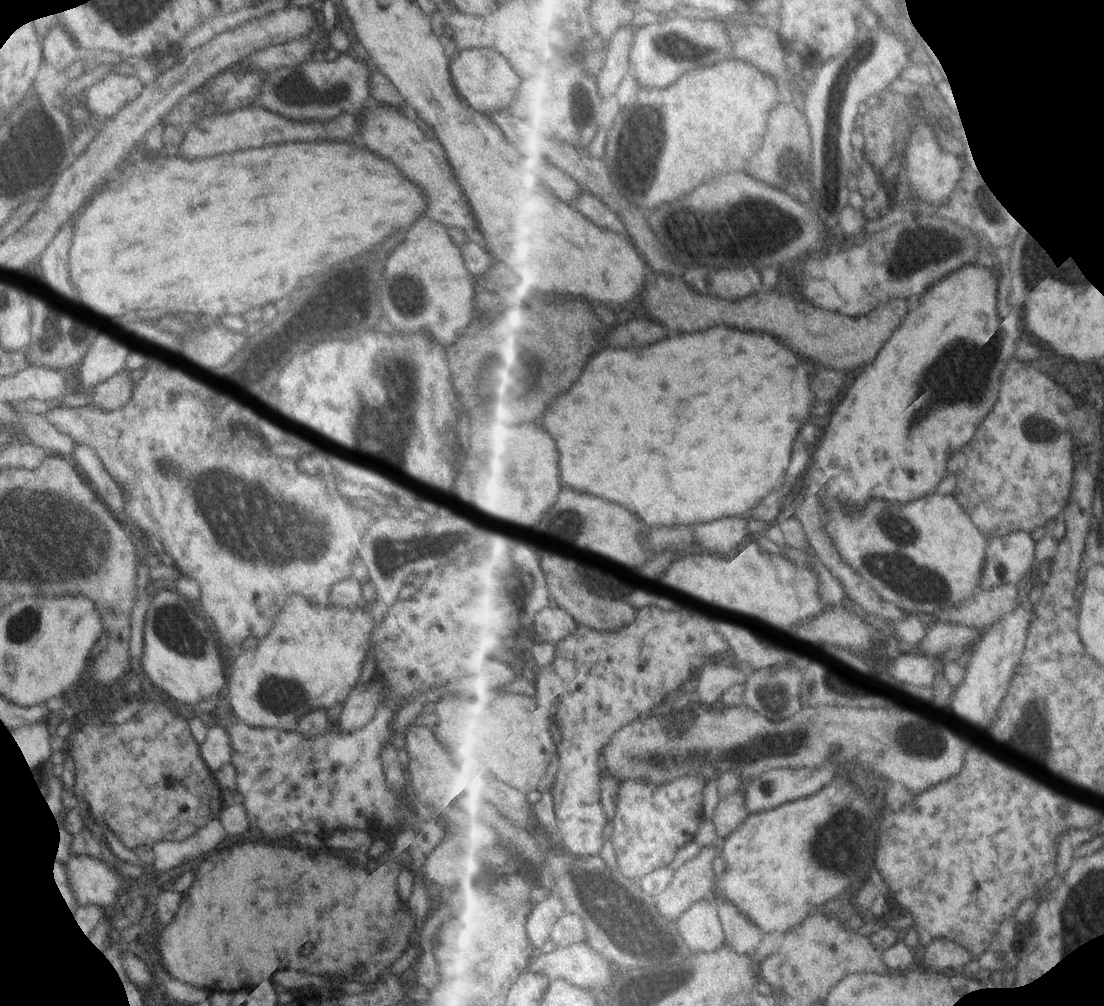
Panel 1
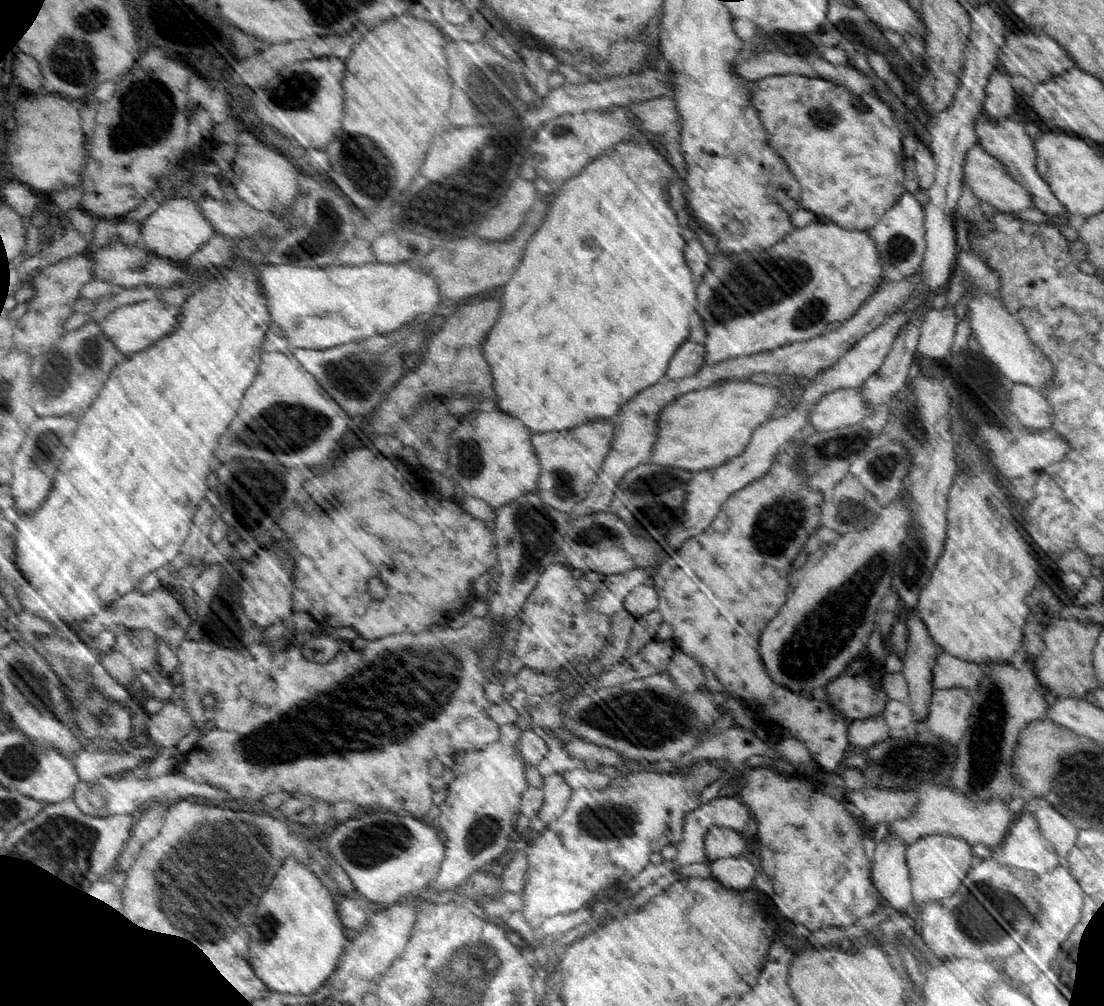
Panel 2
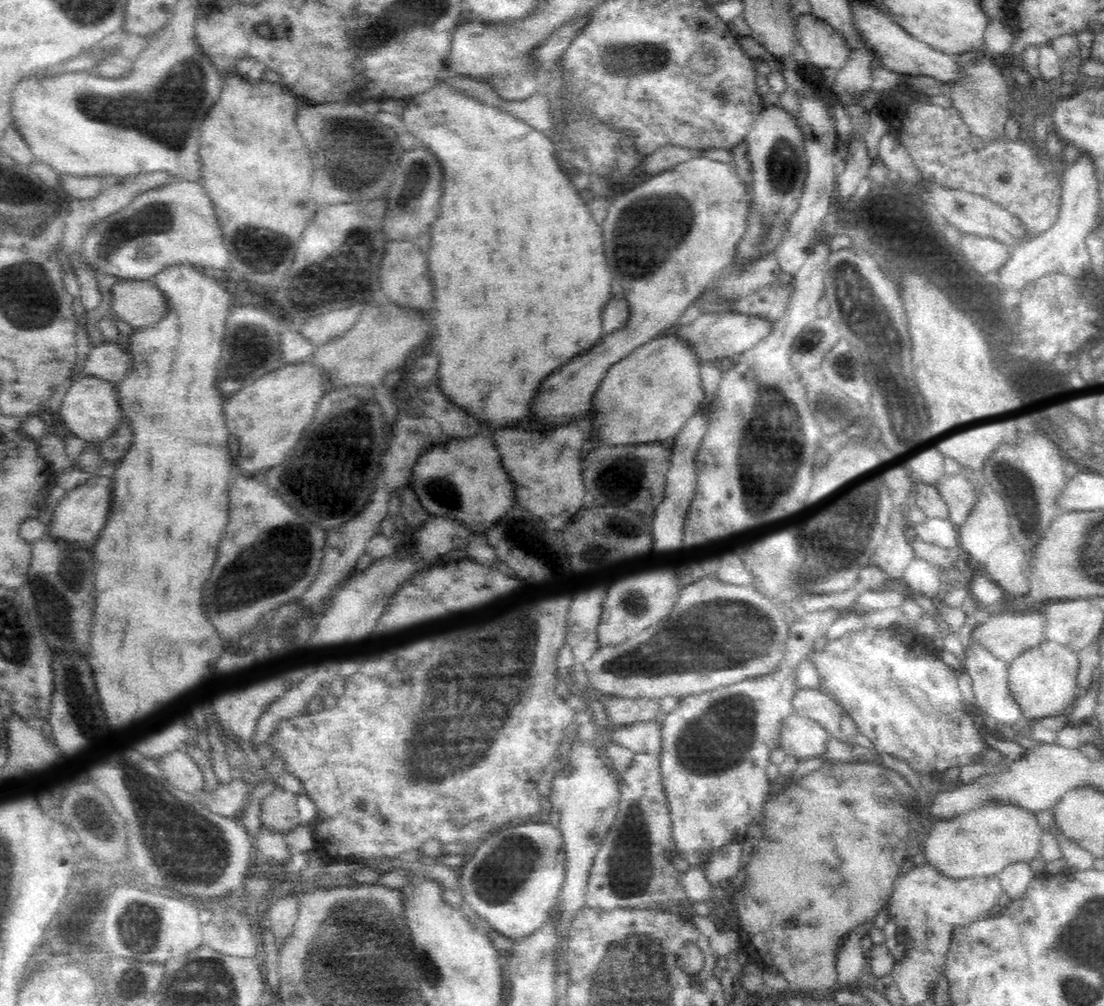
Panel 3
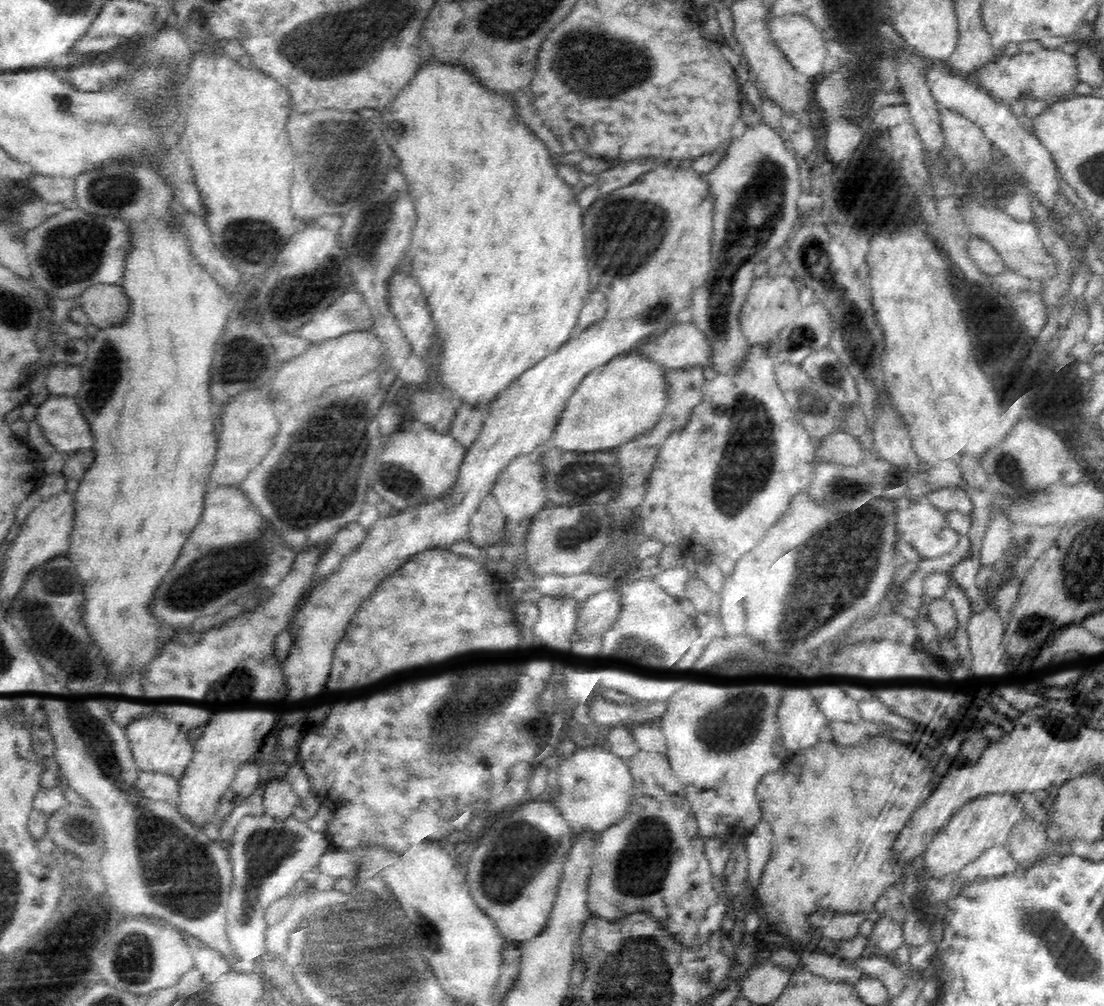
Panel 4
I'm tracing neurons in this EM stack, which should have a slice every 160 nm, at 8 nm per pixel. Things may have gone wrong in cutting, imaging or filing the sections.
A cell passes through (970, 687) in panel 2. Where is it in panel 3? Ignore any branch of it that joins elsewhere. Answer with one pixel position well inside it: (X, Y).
(960, 495)

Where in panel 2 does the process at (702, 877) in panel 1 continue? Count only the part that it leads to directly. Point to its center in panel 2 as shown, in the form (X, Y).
(917, 664)

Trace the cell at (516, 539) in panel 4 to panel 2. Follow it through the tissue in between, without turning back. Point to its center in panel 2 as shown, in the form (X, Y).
(570, 462)

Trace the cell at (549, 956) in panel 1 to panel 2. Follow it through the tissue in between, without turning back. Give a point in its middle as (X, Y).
(941, 810)

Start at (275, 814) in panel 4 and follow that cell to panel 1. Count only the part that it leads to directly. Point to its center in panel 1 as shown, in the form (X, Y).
(114, 393)

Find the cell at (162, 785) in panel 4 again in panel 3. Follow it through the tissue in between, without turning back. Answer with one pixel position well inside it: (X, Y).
(183, 772)

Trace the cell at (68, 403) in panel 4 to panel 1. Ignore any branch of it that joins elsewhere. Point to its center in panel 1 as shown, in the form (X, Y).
(485, 82)

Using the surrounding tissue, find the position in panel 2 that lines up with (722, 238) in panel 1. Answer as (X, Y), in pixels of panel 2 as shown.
(484, 182)

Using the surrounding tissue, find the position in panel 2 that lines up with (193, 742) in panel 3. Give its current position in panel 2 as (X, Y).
(129, 627)

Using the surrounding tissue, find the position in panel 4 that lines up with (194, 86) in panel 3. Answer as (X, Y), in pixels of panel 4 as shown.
(182, 94)

